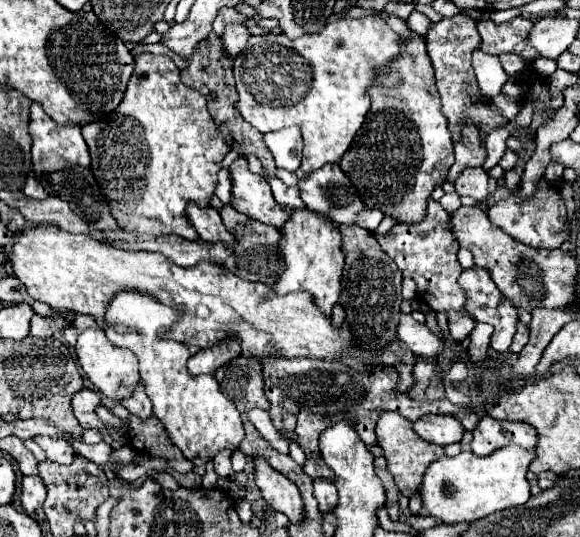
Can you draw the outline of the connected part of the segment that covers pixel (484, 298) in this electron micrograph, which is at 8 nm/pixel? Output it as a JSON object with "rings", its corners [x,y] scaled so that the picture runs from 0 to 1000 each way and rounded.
{"rings":[[[816,495],[809,503],[798,503],[795,514],[791,514],[791,533],[802,540],[805,547],[805,562],[802,562],[802,577],[809,577],[809,588],[819,596],[819,600],[836,600],[836,603],[847,603],[850,607],[850,622],[847,622],[847,648],[853,655],[871,655],[878,652],[881,637],[884,637],[884,622],[891,618],[891,577],[881,570],[881,566],[871,566],[871,555],[860,547],[857,533],[850,529],[843,507],[836,499],[826,499],[826,495]]]}

